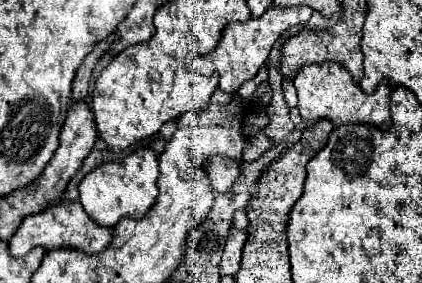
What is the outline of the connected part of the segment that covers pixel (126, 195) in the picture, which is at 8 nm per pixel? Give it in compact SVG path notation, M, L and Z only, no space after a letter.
M141 149L125 157L123 163L105 163L83 177L79 185L79 203L85 213L101 227L115 227L119 219L141 219L157 199L159 161L151 149Z

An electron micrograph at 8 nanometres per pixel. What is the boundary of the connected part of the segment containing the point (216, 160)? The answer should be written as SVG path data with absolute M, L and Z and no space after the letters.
M213 157L209 159L205 171L209 171L207 175L209 175L213 189L223 193L223 191L229 191L229 187L239 177L239 163L227 157Z

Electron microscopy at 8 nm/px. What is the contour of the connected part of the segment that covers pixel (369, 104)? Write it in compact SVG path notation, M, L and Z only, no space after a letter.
M323 63L323 65L307 65L303 67L295 81L293 81L299 97L299 113L303 121L315 123L321 119L327 119L335 125L343 123L371 123L383 131L391 127L391 117L389 117L389 97L391 97L391 83L383 81L379 83L377 91L373 95L365 95L361 87L353 81L353 77L339 67L337 63Z

